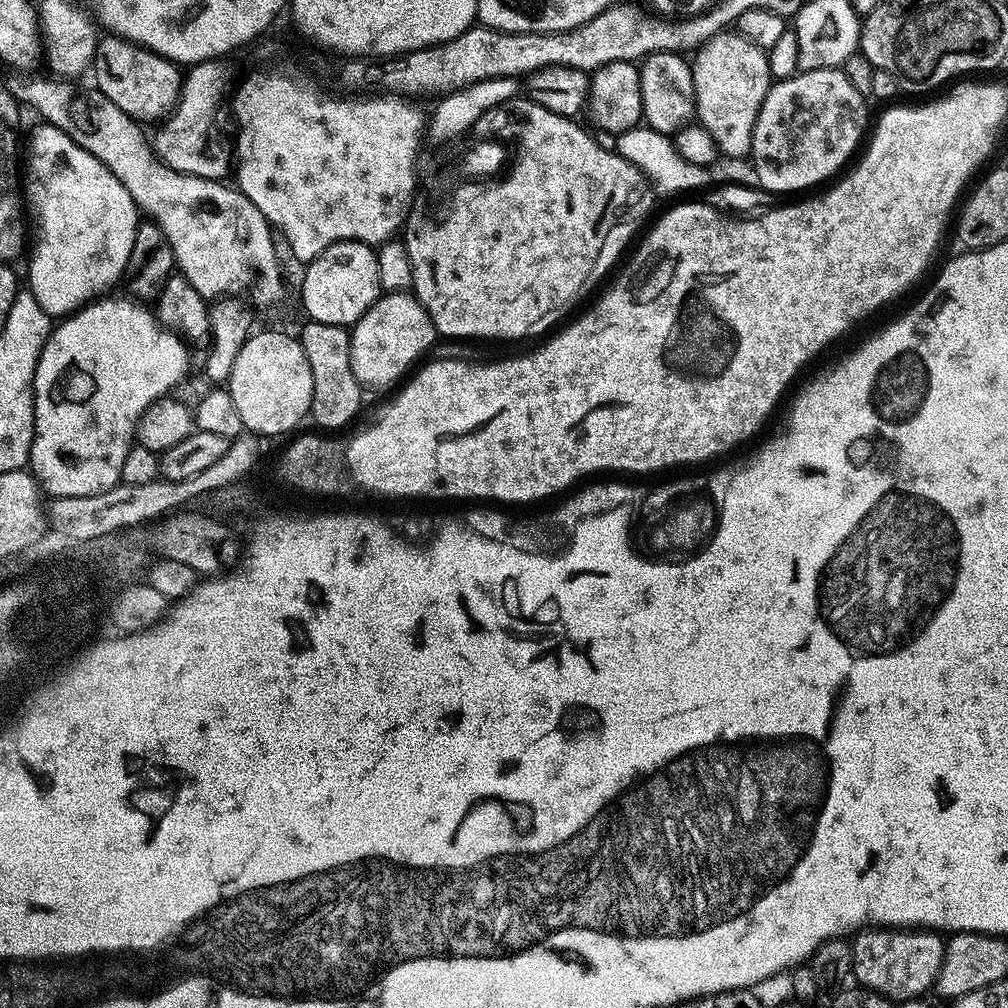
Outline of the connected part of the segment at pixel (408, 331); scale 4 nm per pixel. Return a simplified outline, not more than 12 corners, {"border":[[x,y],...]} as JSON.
{"border":[[408,292],[381,295],[351,325],[350,366],[390,387],[437,330]]}

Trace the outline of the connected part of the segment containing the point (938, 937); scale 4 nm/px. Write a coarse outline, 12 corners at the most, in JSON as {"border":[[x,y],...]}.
{"border":[[936,930],[855,933],[852,976],[892,1002],[923,997],[944,961]]}

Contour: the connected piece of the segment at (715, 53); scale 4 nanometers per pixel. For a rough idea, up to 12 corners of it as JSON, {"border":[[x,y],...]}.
{"border":[[735,30],[691,61],[696,115],[721,153],[747,157],[774,81]]}

